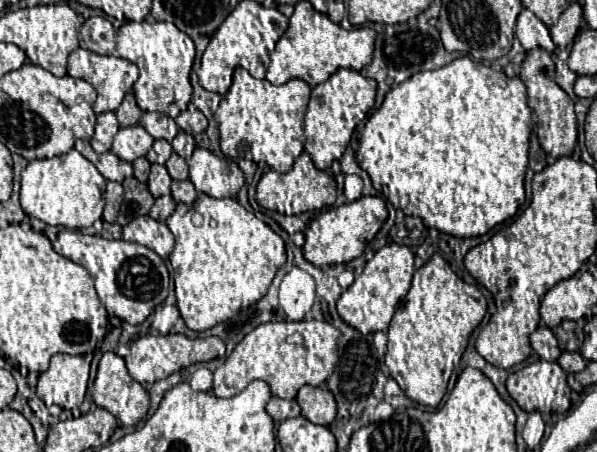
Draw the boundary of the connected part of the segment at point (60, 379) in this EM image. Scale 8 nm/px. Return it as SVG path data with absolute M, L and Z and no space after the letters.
M53 354L51 366L39 376L37 396L47 404L61 408L79 408L89 382L89 360L85 356Z

